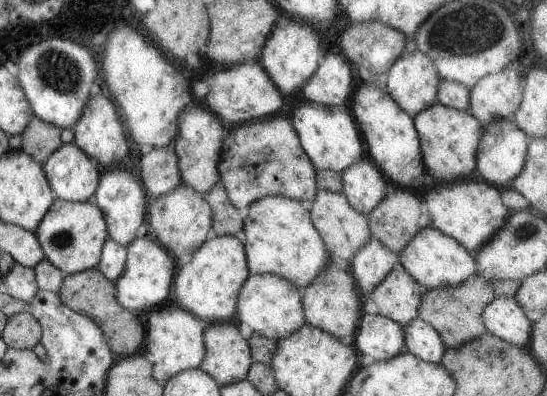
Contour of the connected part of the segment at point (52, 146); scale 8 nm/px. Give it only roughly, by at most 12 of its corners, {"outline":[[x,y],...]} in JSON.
{"outline":[[36,116],[21,150],[40,164],[61,147],[60,127]]}

